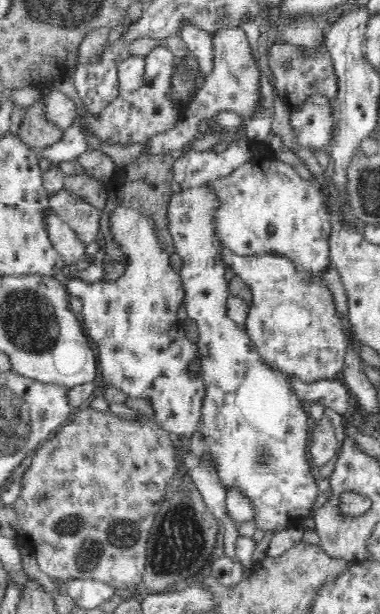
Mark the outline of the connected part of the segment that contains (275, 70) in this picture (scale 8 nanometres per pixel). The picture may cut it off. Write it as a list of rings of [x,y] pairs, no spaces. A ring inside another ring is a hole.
[[[271,40],[268,48],[269,53],[269,71],[275,77],[275,91],[279,93],[279,97],[283,103],[288,106],[291,114],[299,109],[303,109],[306,103],[321,97],[327,99],[329,108],[332,109],[334,115],[334,125],[332,126],[332,135],[327,141],[326,149],[329,149],[335,142],[339,135],[339,112],[337,112],[339,102],[339,78],[335,72],[335,65],[331,58],[331,53],[327,50],[324,43],[317,43],[317,46],[301,47],[293,46],[292,43],[280,43],[278,40]],[[283,61],[291,61],[290,71],[283,70]]]

